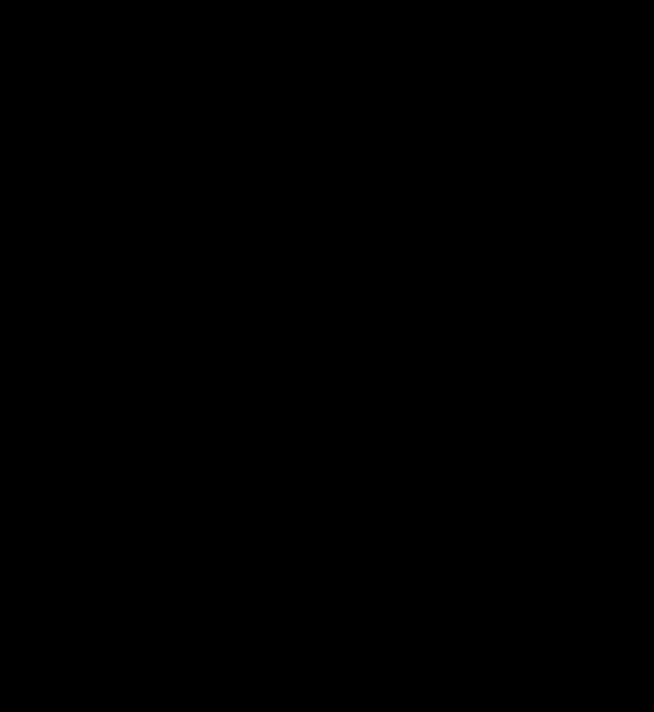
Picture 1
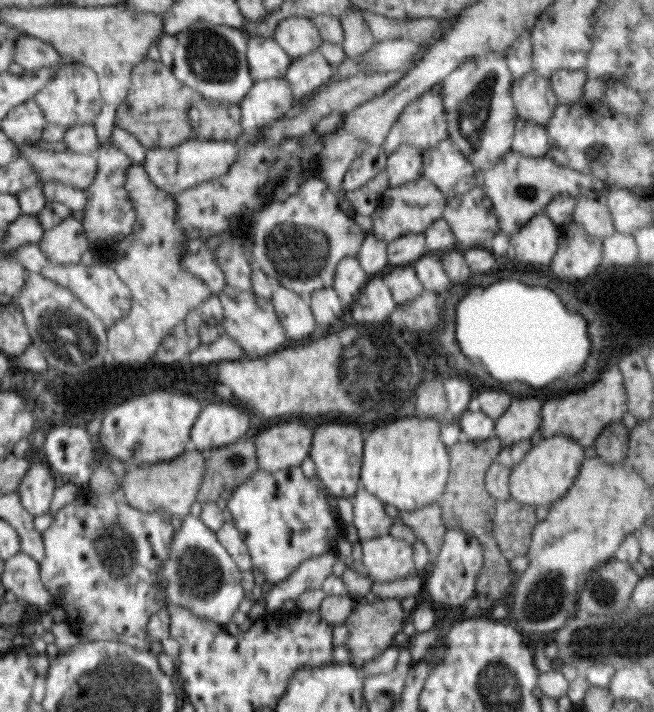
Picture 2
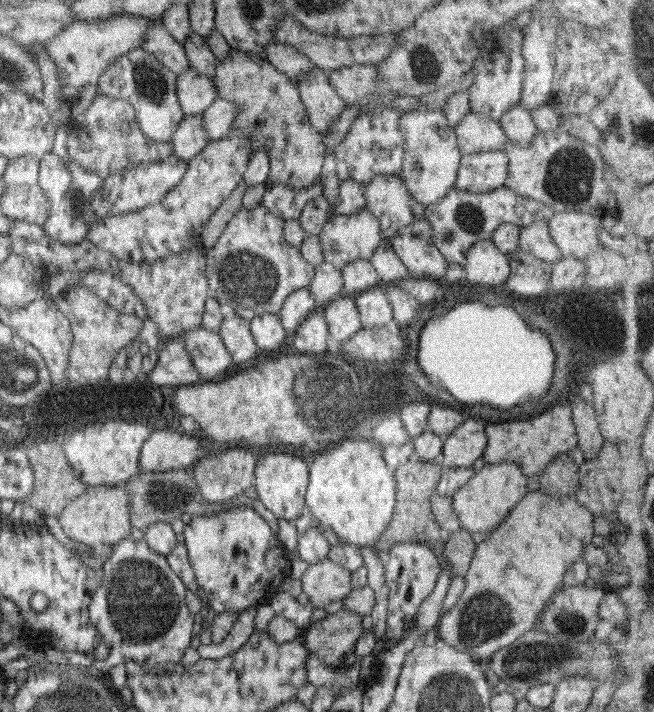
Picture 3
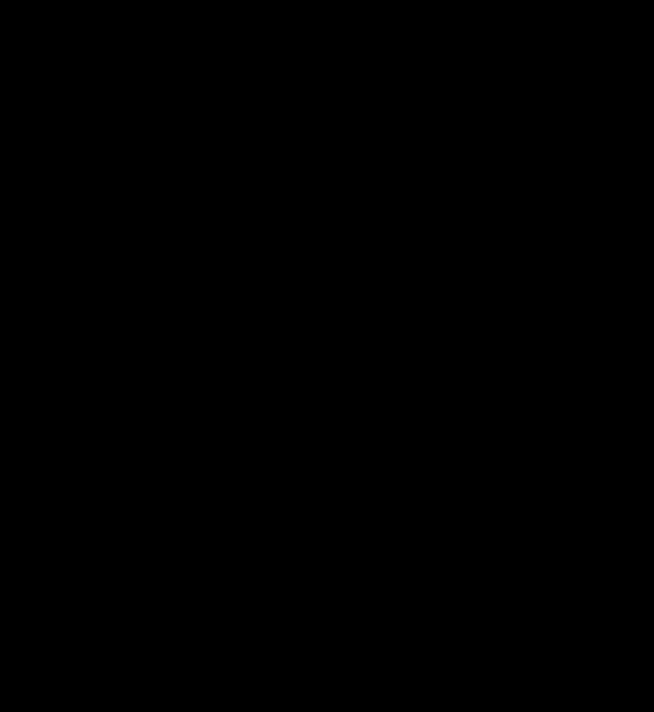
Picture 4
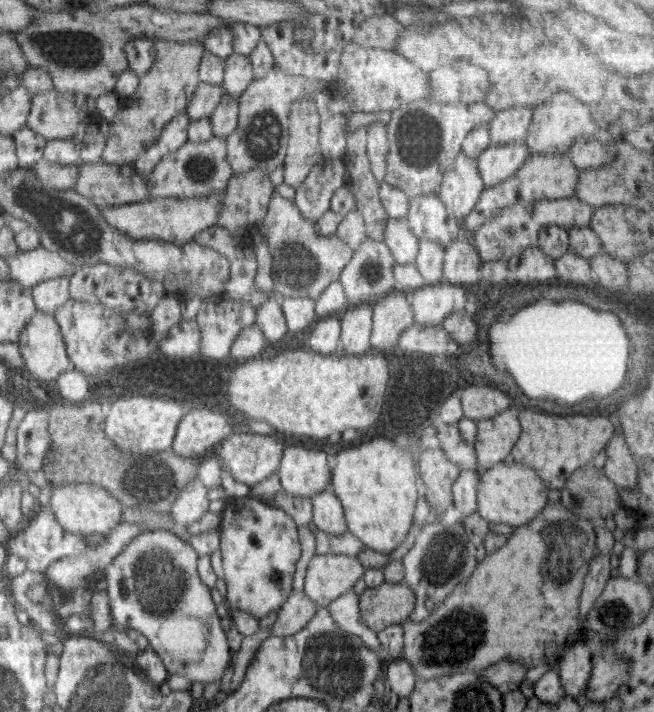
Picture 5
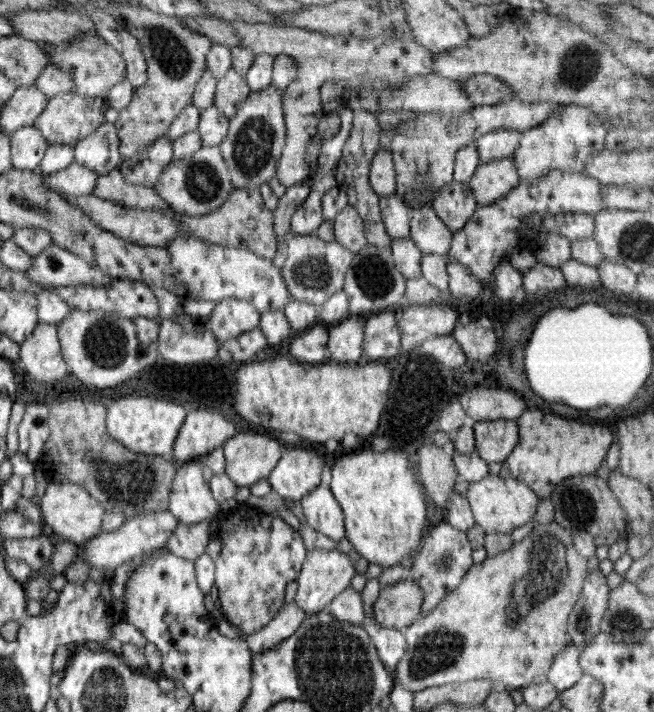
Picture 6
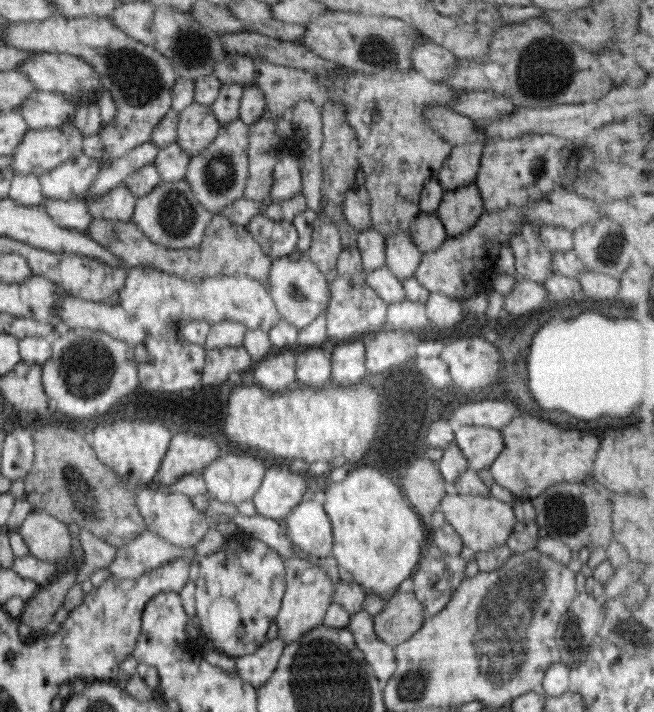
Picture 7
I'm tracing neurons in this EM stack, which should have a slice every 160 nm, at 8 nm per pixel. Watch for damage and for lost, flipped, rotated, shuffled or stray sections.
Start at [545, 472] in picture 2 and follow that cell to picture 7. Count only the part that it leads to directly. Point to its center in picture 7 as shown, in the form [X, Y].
[485, 524]

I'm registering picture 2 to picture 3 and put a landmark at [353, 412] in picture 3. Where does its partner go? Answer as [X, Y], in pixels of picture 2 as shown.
[406, 393]

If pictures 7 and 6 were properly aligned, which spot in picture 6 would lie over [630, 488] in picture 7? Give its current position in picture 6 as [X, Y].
[643, 487]

